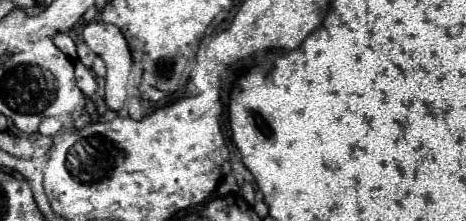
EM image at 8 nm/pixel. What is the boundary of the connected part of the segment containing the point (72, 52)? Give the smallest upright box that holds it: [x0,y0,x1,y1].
[54,33,76,59]

